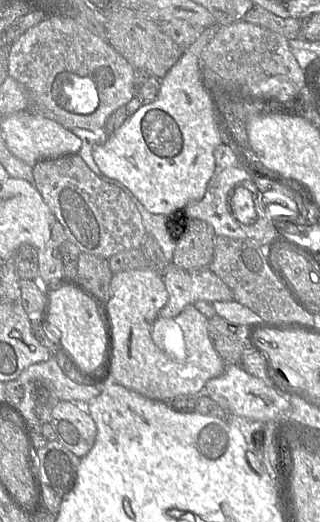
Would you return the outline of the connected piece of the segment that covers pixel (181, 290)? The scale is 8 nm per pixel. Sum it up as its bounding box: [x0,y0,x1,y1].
[162,263,233,317]

